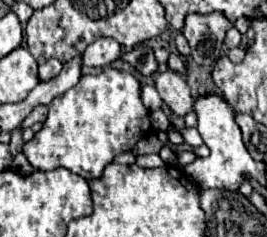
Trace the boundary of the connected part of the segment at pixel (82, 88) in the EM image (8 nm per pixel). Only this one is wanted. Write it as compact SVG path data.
M104 68L100 74L82 76L76 86L50 102L50 112L46 122L42 124L42 130L38 130L32 140L24 142L22 152L36 170L54 170L64 166L86 180L94 180L102 176L102 170L106 168L106 164L112 162L116 154L132 150L136 142L150 132L150 112L140 100L140 82L130 72Z

